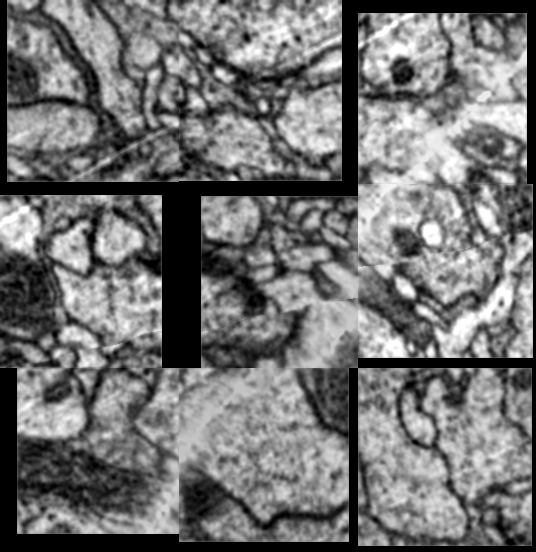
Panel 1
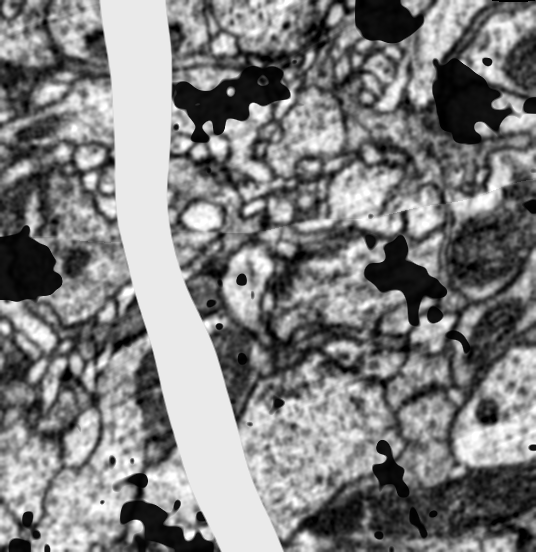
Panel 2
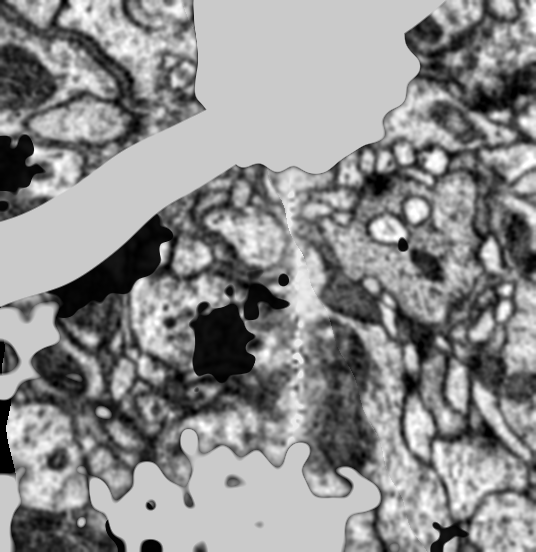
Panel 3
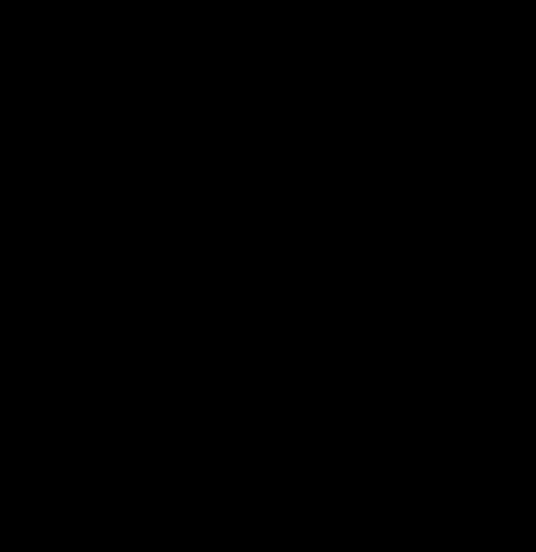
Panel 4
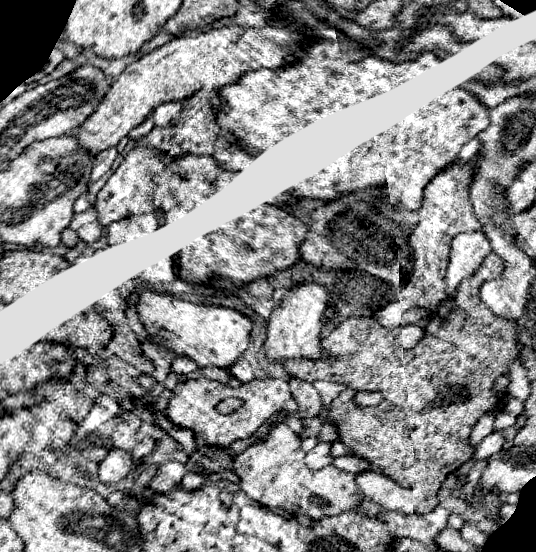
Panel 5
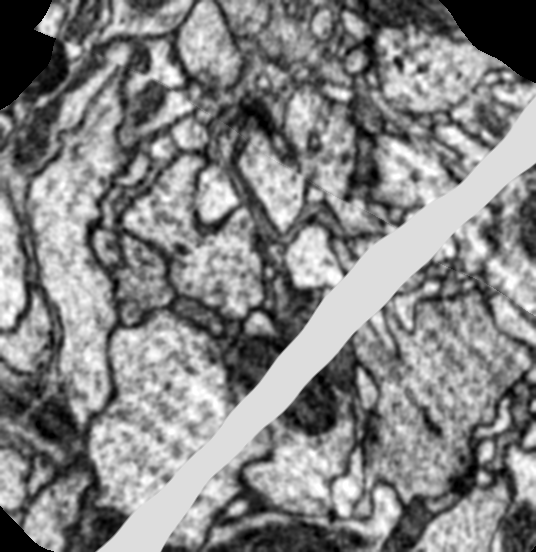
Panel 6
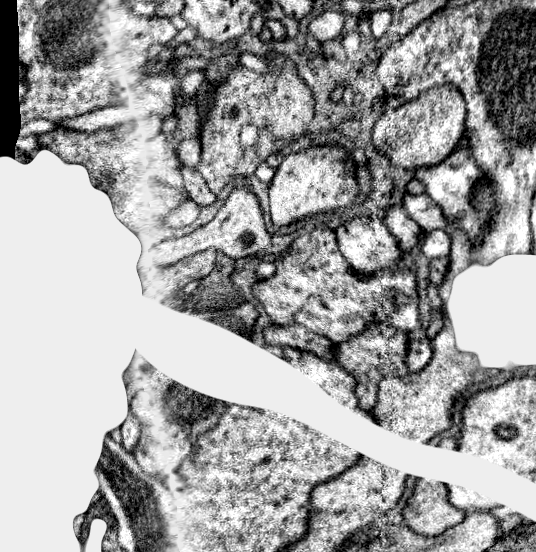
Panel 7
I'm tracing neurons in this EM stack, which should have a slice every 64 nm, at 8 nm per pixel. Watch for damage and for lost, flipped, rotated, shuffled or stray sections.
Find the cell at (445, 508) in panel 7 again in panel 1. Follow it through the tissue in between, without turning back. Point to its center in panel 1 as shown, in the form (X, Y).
(119, 395)

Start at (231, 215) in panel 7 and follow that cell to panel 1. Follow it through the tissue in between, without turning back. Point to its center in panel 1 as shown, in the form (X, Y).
(334, 314)

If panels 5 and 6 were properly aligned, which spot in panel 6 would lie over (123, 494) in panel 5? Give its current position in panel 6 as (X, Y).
(344, 19)

